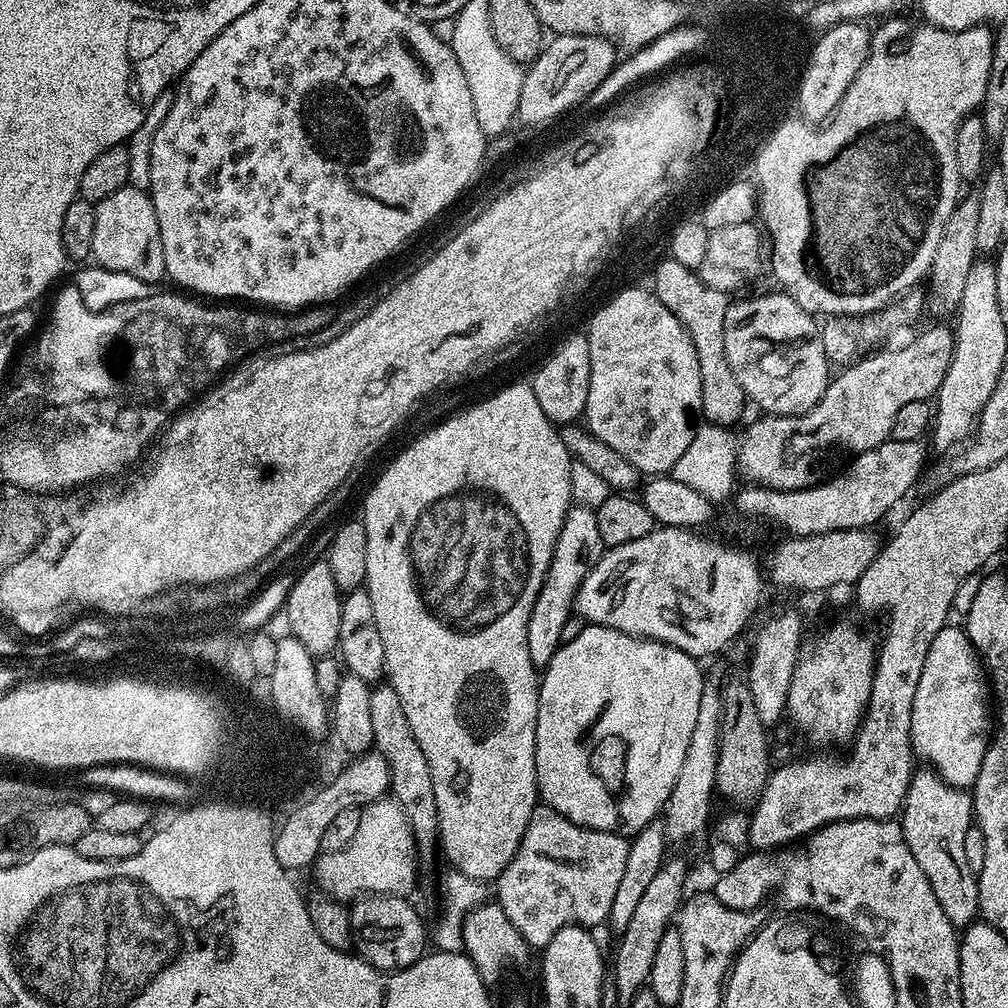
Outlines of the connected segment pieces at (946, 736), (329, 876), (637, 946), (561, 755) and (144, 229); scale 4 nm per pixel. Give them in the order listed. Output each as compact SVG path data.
M946 626L942 630L938 630L938 634L934 634L934 638L930 642L930 648L926 654L926 660L922 666L922 676L918 678L918 688L914 690L914 700L912 702L912 713L910 714L910 738L912 739L912 751L917 757L920 756L925 760L925 765L931 766L939 776L942 777L947 784L953 784L956 788L962 788L965 790L971 789L975 784L978 774L980 773L980 767L984 761L984 755L988 749L990 743L990 724L988 728L988 700L990 704L990 684L986 679L985 669L982 667L982 661L976 651L973 648L968 633L964 631L963 627Z
M391 798L373 800L371 804L360 808L358 830L354 833L354 842L337 852L325 852L314 865L316 880L325 893L341 902L352 902L365 894L387 894L390 896L404 896L416 884L416 864L418 853L416 839L406 822L406 814Z
M665 859L664 864L654 874L646 894L642 894L638 907L630 917L624 932L619 933L620 945L616 948L616 962L610 968L610 984L616 989L616 998L621 1005L628 1005L647 985L650 966L654 966L654 953L658 950L658 942L662 934L673 923L685 899L684 883L688 880L688 864L684 860Z
M588 624L573 640L572 637L565 639L539 677L540 697L536 723L536 790L539 799L570 822L598 831L635 834L653 823L663 813L664 805L674 790L674 782L678 782L678 770L682 770L682 762L686 759L690 734L694 734L694 722L698 722L698 702L702 702L706 677L700 673L696 664L699 664L697 657L674 646L639 636L628 636L625 632L601 624Z
M127 187L114 190L110 198L96 205L94 246L91 259L99 267L131 274L147 284L159 285L166 276L166 258L162 258L162 234L154 214L152 197L145 189Z

